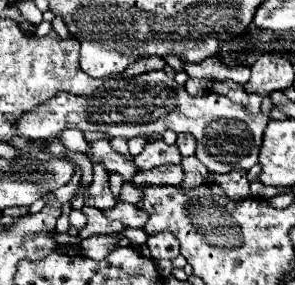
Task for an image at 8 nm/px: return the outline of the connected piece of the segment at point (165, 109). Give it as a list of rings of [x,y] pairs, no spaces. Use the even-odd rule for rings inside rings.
[[[158,70],[134,78],[108,80],[100,90],[96,90],[90,96],[60,92],[52,96],[46,104],[24,114],[24,118],[20,118],[18,122],[18,130],[20,136],[42,140],[54,138],[64,128],[78,128],[82,132],[98,130],[104,132],[108,138],[134,138],[144,134],[160,134],[164,130],[184,132],[196,138],[198,160],[210,172],[224,174],[234,168],[250,170],[258,162],[258,148],[266,124],[268,114],[246,114],[246,110],[240,104],[234,104],[232,100],[220,94],[192,98],[184,86],[176,84],[174,78],[168,78],[164,70]],[[162,92],[164,96],[158,96]]]

